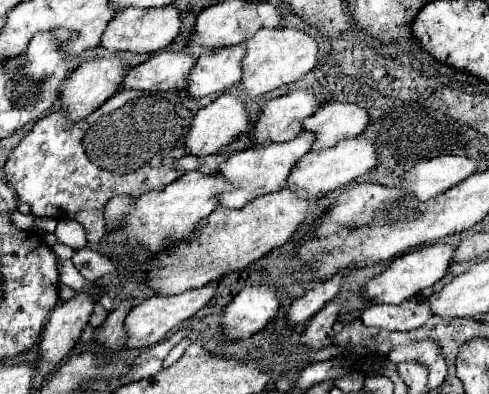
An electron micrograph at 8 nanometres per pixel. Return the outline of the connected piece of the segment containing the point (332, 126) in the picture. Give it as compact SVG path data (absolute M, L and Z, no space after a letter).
M327 102L317 110L317 114L307 118L305 130L317 134L313 150L319 150L319 148L335 146L339 140L359 136L369 122L371 116L367 108L363 108L361 104Z

